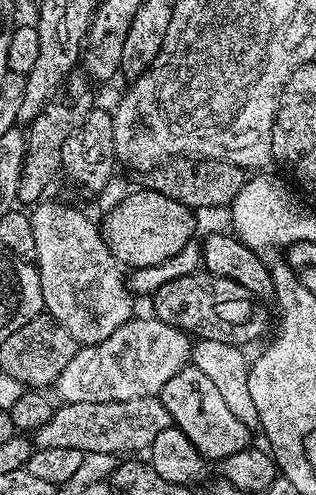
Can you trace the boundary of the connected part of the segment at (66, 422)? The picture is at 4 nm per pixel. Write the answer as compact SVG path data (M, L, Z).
M157 396L131 398L131 402L75 402L54 407L51 420L32 433L37 448L60 448L80 452L106 452L114 454L144 453L159 438L171 421L163 402Z

